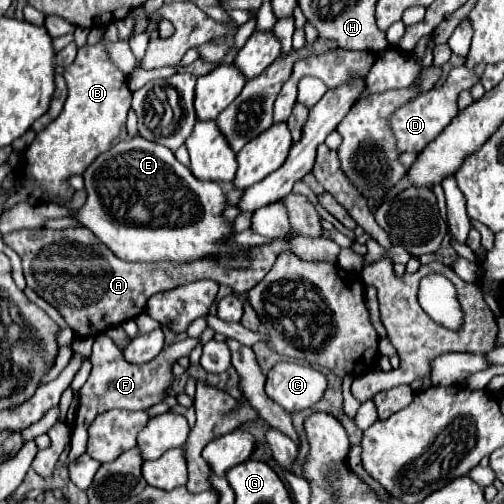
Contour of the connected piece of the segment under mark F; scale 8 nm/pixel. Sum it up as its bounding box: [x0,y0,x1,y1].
[68,334,196,463]

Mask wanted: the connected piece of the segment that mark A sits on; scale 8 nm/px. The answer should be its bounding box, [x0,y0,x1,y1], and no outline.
[2,227,340,337]

